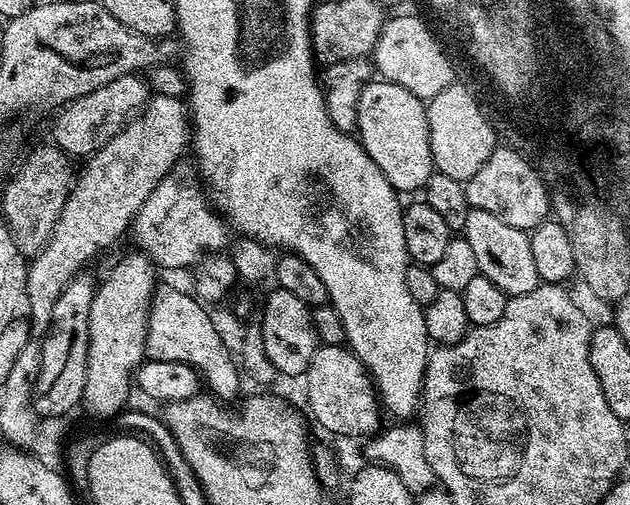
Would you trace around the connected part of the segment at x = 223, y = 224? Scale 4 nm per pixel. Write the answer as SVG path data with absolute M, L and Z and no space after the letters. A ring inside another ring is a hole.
M181 161L173 165L169 175L158 181L154 193L146 197L146 205L138 209L132 220L130 239L157 268L176 271L179 267L195 268L205 253L223 252L228 243L228 231L230 227L225 216L210 202L195 166Z

